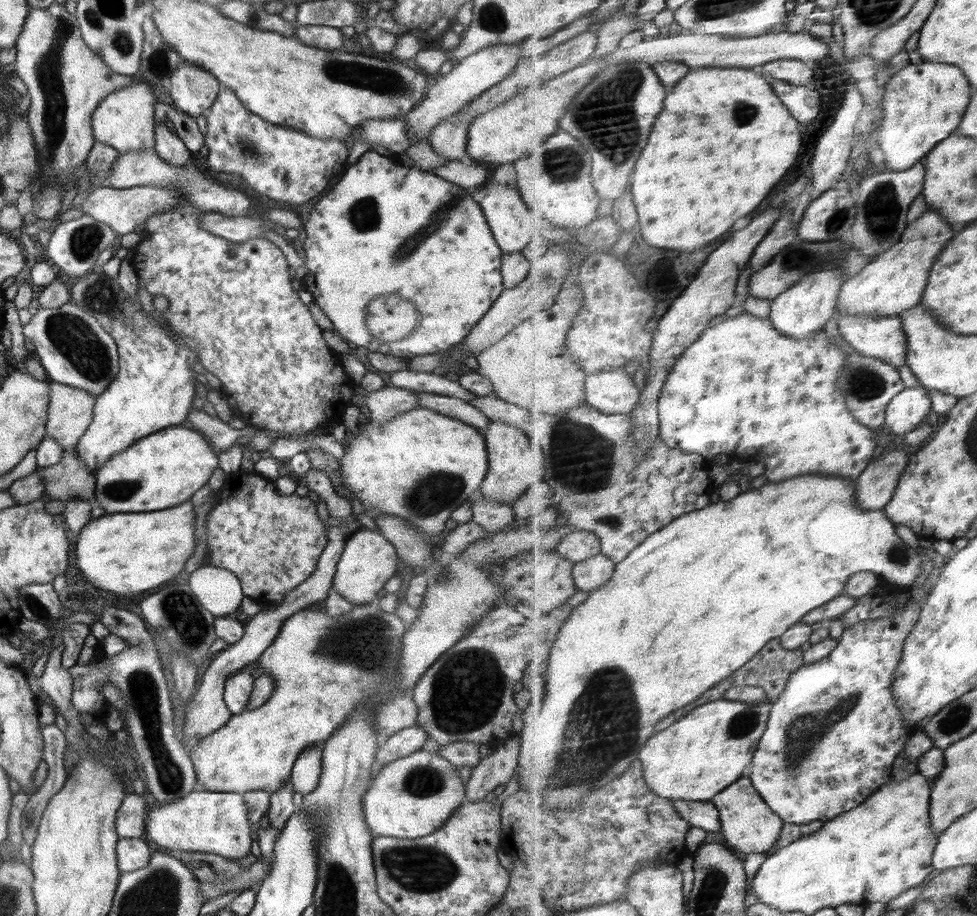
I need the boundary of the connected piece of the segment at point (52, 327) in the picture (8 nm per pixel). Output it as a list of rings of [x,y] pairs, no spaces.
[[[66,302],[58,308],[39,308],[28,324],[23,325],[23,334],[34,344],[34,352],[46,371],[48,381],[54,381],[72,388],[86,390],[90,396],[100,396],[116,378],[119,371],[117,344],[111,334],[100,326],[92,315],[82,312],[79,306]]]

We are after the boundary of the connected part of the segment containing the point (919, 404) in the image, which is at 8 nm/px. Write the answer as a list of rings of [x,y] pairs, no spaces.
[[[927,387],[907,388],[890,403],[886,427],[898,438],[905,437],[927,423],[932,409],[932,394]]]

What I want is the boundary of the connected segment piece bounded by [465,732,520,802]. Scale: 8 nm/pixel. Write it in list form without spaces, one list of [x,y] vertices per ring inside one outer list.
[[[513,733],[506,738],[505,742],[501,742],[493,747],[493,751],[489,756],[480,758],[478,764],[472,767],[472,775],[465,784],[466,794],[465,800],[470,802],[482,801],[489,792],[499,791],[510,780],[512,774],[518,766],[518,747],[520,747],[520,738],[517,733]]]

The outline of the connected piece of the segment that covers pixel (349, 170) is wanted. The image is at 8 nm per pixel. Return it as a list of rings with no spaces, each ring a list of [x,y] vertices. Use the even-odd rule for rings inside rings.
[[[369,149],[360,156],[358,162],[347,166],[339,176],[338,182],[332,185],[332,189],[326,195],[322,195],[322,199],[316,204],[312,205],[312,212],[309,215],[304,214],[304,216],[310,216],[310,218],[304,221],[303,224],[304,232],[306,232],[303,246],[306,253],[306,261],[304,263],[308,267],[308,273],[302,278],[303,289],[308,290],[312,294],[314,303],[324,310],[324,314],[330,318],[341,338],[356,344],[358,347],[364,346],[369,351],[412,359],[414,356],[436,354],[442,352],[442,350],[449,350],[454,345],[460,344],[468,336],[474,325],[487,314],[487,310],[492,306],[492,303],[505,289],[500,272],[502,252],[488,227],[486,217],[479,203],[470,196],[470,190],[452,184],[444,180],[444,178],[440,178],[420,167],[407,167],[401,162],[395,163],[390,159],[390,156],[380,155],[375,150]],[[382,294],[398,294],[400,297],[410,300],[418,312],[420,320],[418,326],[412,330],[412,334],[408,338],[404,338],[400,342],[380,342],[366,328],[366,307],[368,307],[368,302],[372,298],[376,298],[376,296],[382,296]]]

